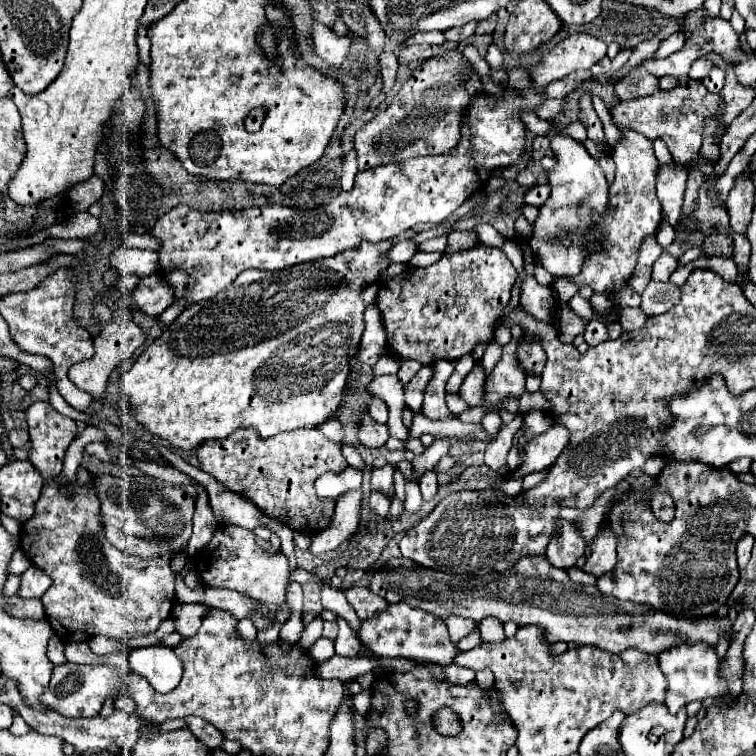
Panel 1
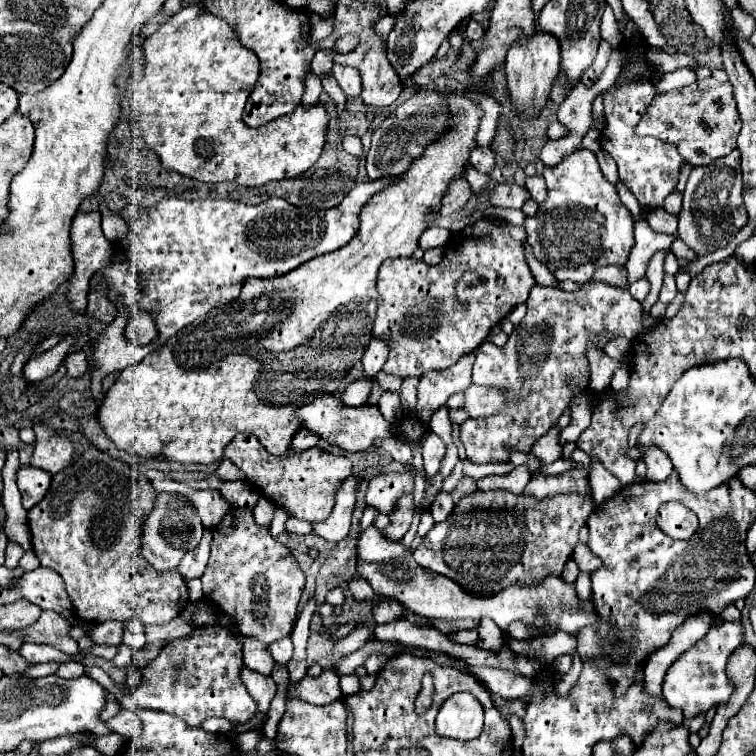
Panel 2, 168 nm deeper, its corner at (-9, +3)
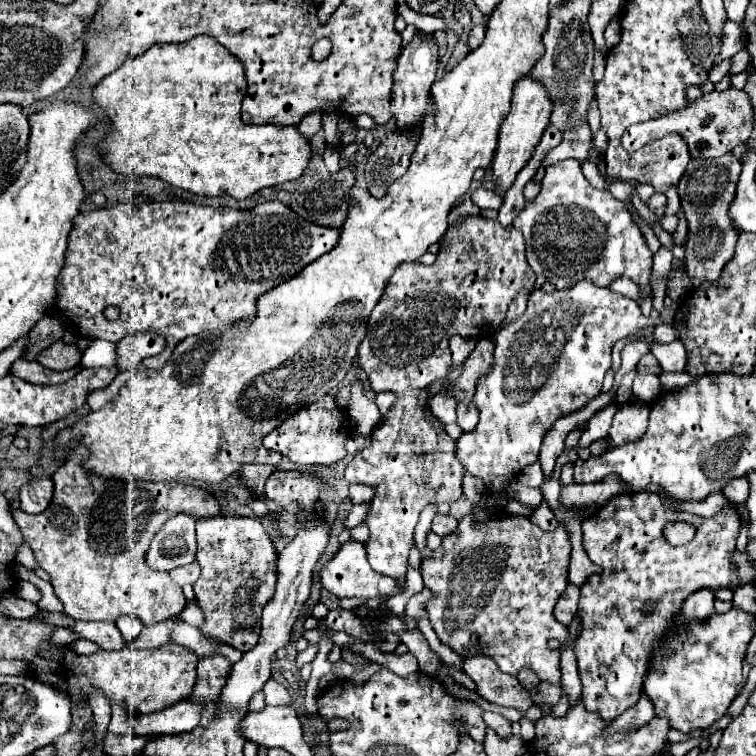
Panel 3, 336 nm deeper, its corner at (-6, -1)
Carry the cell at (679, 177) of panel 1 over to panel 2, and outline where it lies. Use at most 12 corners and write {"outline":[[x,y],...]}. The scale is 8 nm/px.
{"outline":[[675,190],[667,196],[663,208],[677,216],[683,204],[683,194]]}

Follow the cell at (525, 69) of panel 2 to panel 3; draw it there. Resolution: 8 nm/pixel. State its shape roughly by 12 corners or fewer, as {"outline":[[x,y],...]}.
{"outline":[[532,76],[516,84],[492,162],[504,196],[532,158],[552,102]]}

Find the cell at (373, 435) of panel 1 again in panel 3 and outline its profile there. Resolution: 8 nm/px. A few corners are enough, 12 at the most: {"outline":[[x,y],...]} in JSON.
{"outline":[[332,396],[292,412],[262,438],[294,464],[346,458]]}

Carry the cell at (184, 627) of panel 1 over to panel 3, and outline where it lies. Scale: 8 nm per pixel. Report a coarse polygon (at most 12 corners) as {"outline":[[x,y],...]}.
{"outline":[[112,706],[108,732],[114,736],[132,734],[124,708]]}

